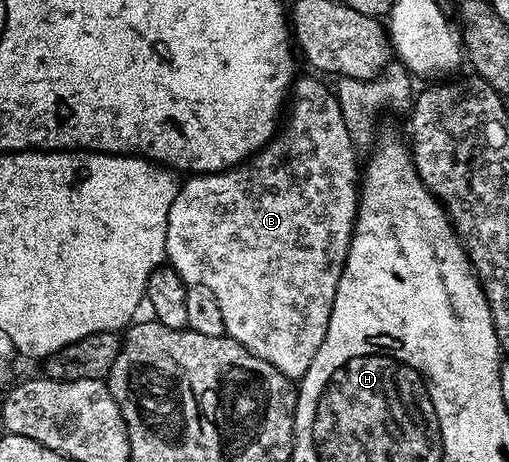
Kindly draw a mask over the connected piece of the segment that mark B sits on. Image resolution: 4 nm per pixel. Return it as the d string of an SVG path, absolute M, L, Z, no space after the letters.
M299 75L292 85L288 97L288 111L284 123L279 127L275 137L265 144L259 152L255 152L249 160L228 168L224 172L208 172L194 174L189 177L187 184L179 187L176 198L168 210L168 226L166 227L166 260L169 267L176 269L186 285L198 285L206 288L214 297L223 318L225 335L240 342L256 358L264 358L280 370L289 380L301 381L303 374L312 366L312 358L316 358L316 350L320 350L320 342L324 342L324 334L328 330L328 318L332 314L332 302L336 298L336 286L340 282L340 274L346 265L350 239L354 233L354 219L358 217L358 194L360 191L360 168L354 165L356 151L348 129L344 126L340 102L335 93L317 75Z

